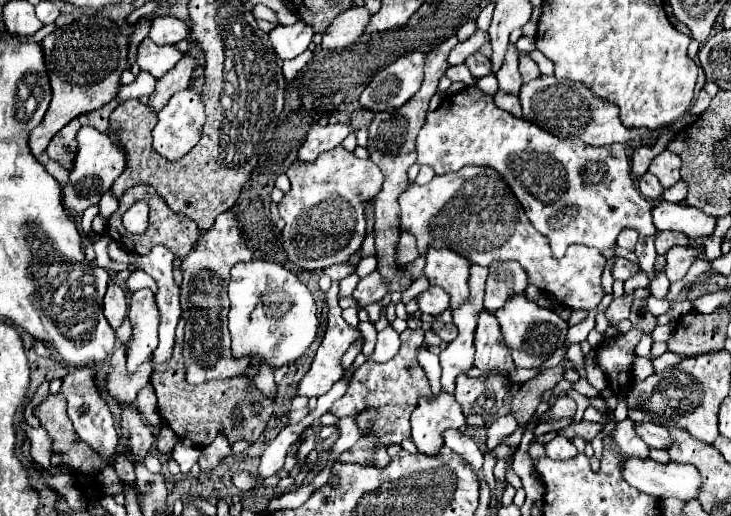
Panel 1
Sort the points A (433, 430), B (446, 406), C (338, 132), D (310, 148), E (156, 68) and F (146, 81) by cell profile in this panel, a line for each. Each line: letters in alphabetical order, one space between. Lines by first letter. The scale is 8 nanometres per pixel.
A B
C D
E
F

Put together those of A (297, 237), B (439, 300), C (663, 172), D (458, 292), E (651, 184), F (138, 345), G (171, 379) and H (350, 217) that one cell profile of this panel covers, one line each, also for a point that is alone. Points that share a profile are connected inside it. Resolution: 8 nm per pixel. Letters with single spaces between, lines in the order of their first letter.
A H
B
C
D
E
F
G

